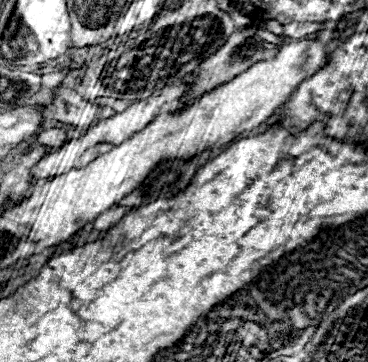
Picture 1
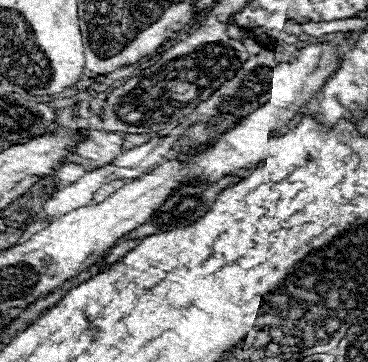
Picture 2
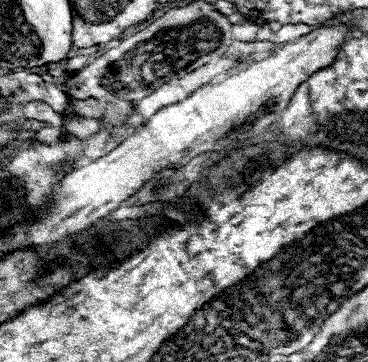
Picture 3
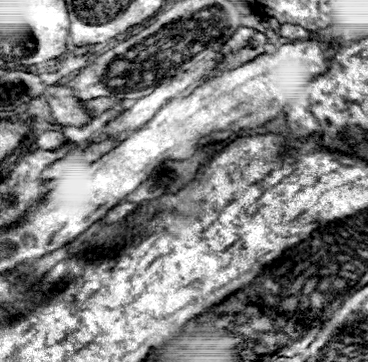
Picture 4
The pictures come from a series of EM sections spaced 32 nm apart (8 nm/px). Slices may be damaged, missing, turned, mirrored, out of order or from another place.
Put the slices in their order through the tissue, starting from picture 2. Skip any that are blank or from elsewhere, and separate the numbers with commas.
2, 1, 4, 3

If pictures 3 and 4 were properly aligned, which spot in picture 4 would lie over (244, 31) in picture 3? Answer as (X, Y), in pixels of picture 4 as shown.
(249, 19)

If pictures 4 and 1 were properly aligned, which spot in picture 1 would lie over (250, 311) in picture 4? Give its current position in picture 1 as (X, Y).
(251, 310)

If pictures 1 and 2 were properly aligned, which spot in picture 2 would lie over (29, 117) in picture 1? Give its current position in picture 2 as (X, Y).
(46, 151)

